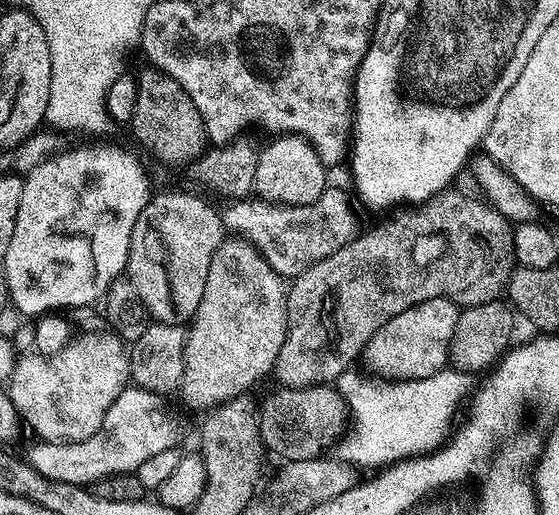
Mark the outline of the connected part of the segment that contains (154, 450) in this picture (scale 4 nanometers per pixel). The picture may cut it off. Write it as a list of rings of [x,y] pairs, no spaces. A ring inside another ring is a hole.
[[[129,385],[118,400],[110,404],[110,412],[106,412],[104,424],[94,436],[85,442],[40,440],[32,451],[27,451],[26,457],[42,476],[66,484],[91,487],[116,474],[134,474],[146,460],[158,456],[158,452],[174,450],[181,445],[180,426],[164,402],[167,401],[159,394]]]

